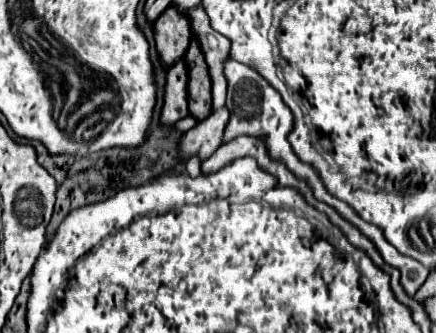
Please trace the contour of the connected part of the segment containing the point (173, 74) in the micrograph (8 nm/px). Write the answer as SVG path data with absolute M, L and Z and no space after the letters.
M184 57L168 69L166 95L162 107L162 123L174 123L188 117L188 69Z

